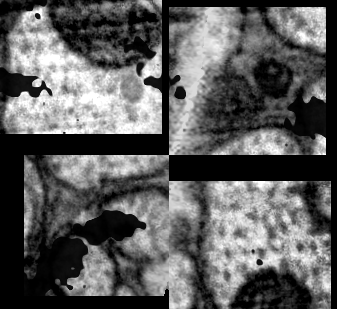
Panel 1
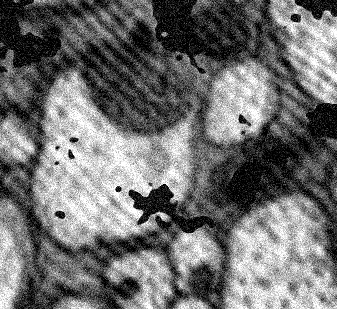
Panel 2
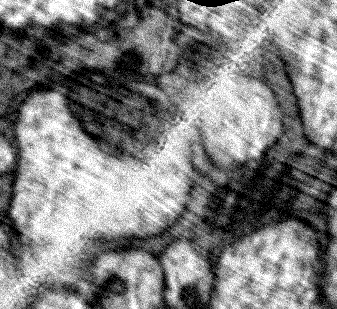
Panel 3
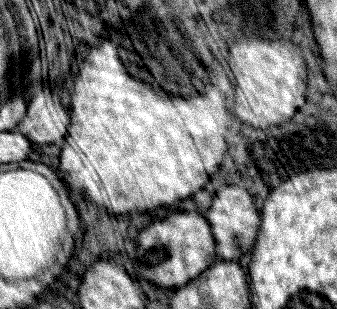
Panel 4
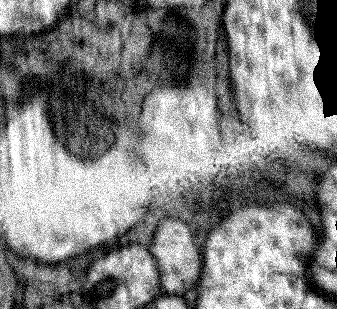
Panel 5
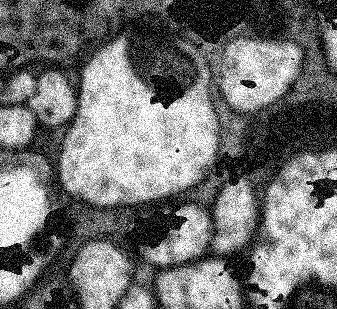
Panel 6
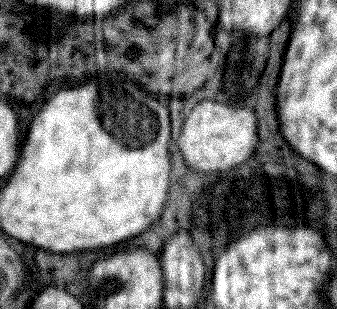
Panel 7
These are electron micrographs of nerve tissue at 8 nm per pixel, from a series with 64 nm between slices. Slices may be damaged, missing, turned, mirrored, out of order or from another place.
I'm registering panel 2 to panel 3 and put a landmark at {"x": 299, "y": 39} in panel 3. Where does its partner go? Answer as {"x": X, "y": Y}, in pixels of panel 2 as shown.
{"x": 285, "y": 14}

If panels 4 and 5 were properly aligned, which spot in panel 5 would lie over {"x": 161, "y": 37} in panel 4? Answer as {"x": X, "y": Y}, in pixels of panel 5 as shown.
{"x": 86, "y": 93}

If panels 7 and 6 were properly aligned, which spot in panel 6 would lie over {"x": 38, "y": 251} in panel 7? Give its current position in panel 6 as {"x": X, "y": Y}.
{"x": 84, "y": 208}

